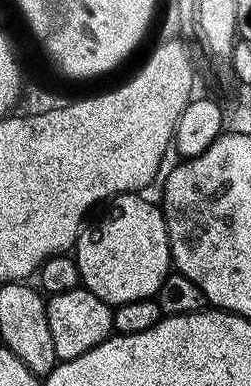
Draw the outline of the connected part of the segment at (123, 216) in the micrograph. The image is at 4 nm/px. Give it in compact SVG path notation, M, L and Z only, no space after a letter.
M141 192L117 193L115 197L105 202L102 214L98 221L83 224L76 242L76 260L80 267L82 285L92 295L104 299L112 307L124 303L136 303L137 301L148 301L157 298L160 291L160 283L172 272L170 259L170 236L166 226L166 217L161 208L154 205Z

